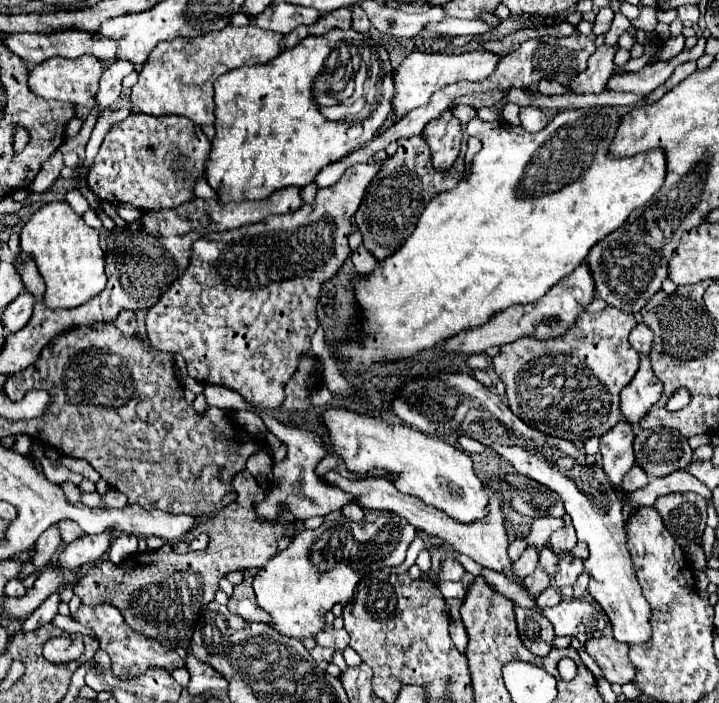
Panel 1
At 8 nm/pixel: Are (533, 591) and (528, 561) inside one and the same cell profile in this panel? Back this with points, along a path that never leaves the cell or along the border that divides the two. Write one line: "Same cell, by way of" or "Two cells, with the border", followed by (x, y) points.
Two cells, with the border (523, 581), (525, 578), (528, 578), (531, 574), (533, 574), (533, 572), (536, 570), (536, 567), (538, 567)

